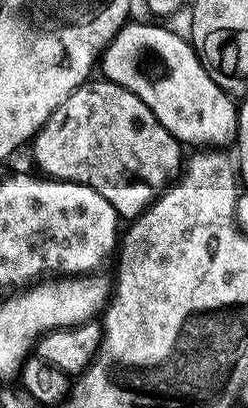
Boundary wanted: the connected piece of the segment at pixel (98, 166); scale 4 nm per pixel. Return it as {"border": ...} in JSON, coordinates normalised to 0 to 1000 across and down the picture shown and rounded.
{"border":[[[363,194],[294,221],[262,252],[181,294],[125,363],[169,426],[234,444],[310,444],[323,453],[363,453],[399,468],[431,498],[448,498],[448,507],[464,507],[488,537],[544,537],[585,520],[665,471],[738,400],[734,348],[657,314],[593,257],[540,228],[419,194]]]}

